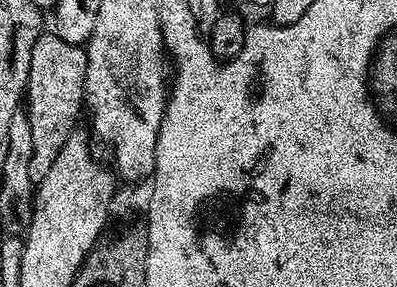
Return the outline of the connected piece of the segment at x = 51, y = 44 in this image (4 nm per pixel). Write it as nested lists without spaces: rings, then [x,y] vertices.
[[[55,31],[42,32],[31,47],[31,67],[29,68],[29,88],[27,90],[27,112],[31,123],[31,136],[35,151],[31,151],[31,179],[34,183],[43,179],[63,143],[78,128],[77,116],[82,116],[85,104],[85,72],[87,55],[82,46],[59,39]]]

